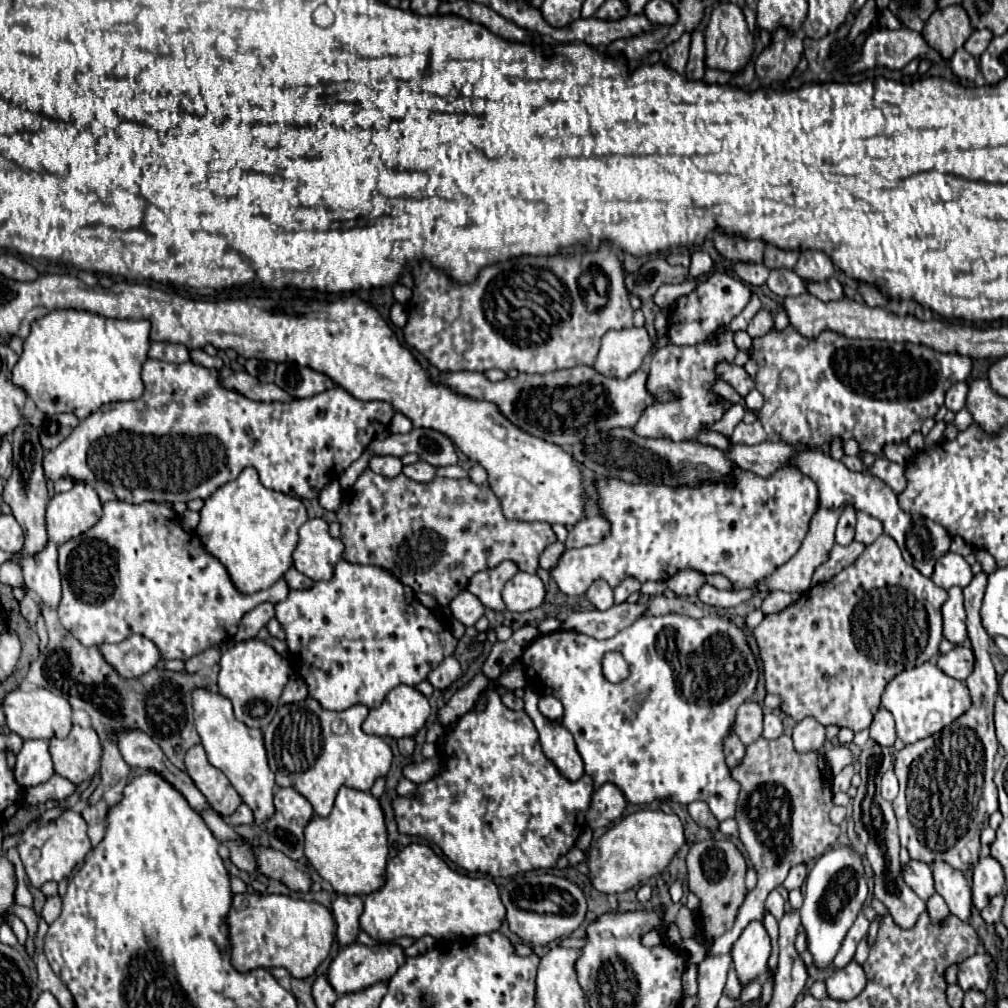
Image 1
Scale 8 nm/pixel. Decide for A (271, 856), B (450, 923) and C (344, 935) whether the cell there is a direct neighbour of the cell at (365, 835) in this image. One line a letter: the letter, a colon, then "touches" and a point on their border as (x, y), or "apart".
A: touches (309, 868)
B: touches (383, 883)
C: touches (351, 894)

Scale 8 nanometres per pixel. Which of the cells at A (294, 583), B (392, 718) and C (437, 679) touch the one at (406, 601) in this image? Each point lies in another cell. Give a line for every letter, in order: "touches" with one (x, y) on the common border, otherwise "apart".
A: touches (303, 589)
B: touches (390, 690)
C: touches (437, 665)

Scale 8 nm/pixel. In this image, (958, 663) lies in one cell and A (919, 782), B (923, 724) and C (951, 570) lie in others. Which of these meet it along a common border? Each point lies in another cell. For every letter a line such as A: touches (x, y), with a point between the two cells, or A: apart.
A: touches (973, 661)
B: touches (946, 673)
C: apart

